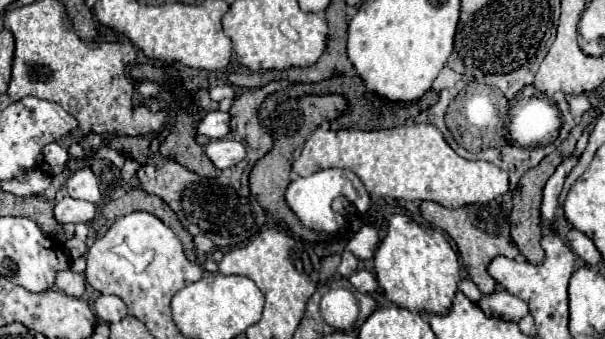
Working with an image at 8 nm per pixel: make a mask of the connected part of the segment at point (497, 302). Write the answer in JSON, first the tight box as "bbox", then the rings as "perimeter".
{"bbox":[478,291,528,321],"perimeter":[[[508,291],[484,295],[480,299],[478,307],[486,315],[496,315],[496,317],[508,319],[508,321],[520,321],[524,315],[528,315],[528,305],[522,299],[518,299],[516,295],[510,295]]]}

